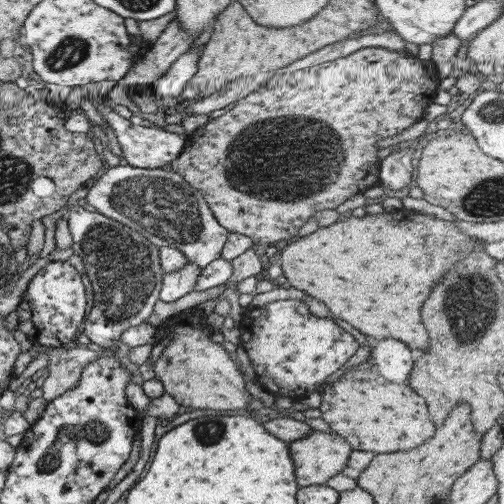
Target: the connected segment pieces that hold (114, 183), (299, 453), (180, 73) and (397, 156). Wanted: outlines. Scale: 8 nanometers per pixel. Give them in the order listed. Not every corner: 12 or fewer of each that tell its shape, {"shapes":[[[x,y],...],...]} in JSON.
{"shapes":[[[112,166],[83,200],[201,271],[227,229],[171,170]],[[313,431],[287,443],[299,486],[325,485],[352,448]],[[189,48],[153,83],[155,96],[177,99],[197,71]],[[412,148],[387,154],[379,162],[382,188],[410,186]]]}

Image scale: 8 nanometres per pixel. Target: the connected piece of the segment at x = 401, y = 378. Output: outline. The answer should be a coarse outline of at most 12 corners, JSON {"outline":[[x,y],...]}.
{"outline":[[395,340],[377,342],[377,372],[387,382],[407,384],[413,360]]}

